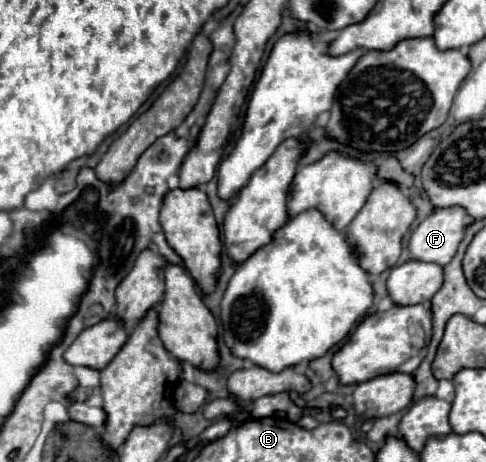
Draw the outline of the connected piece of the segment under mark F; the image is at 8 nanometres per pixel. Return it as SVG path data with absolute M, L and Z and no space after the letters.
M462 207L434 209L408 239L412 259L444 267L454 257L468 223L470 219Z

